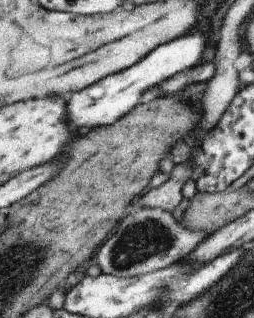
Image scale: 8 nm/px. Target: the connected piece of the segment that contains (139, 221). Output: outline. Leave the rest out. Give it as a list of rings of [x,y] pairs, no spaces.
[[[137,199],[130,208],[130,214],[119,222],[117,232],[96,251],[97,263],[105,274],[121,278],[145,276],[178,264],[209,238],[206,231],[188,229],[166,210],[139,207]]]

